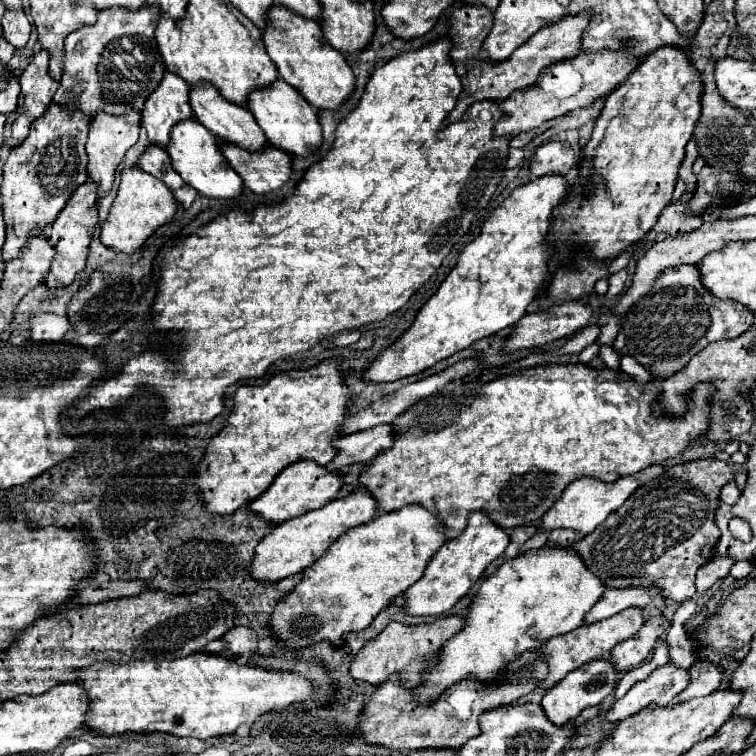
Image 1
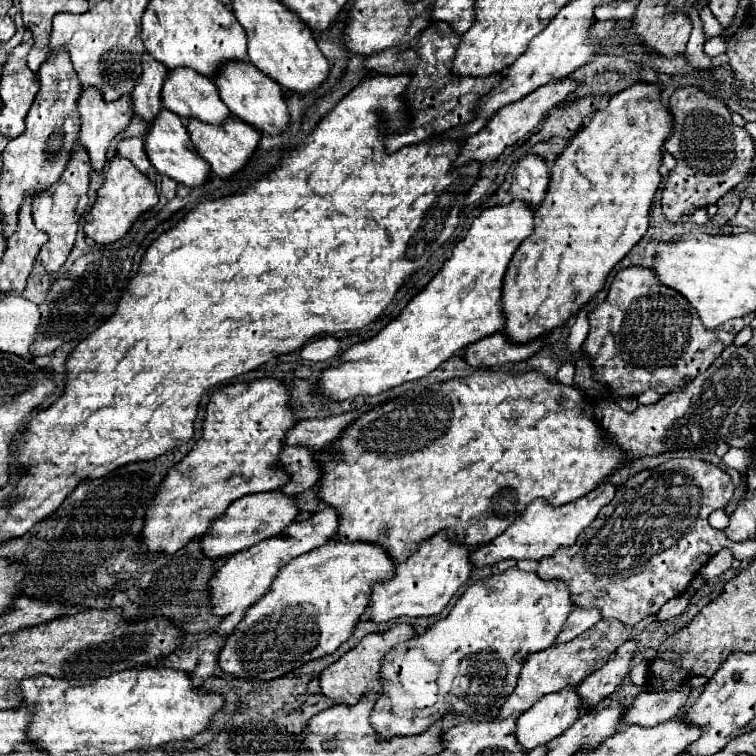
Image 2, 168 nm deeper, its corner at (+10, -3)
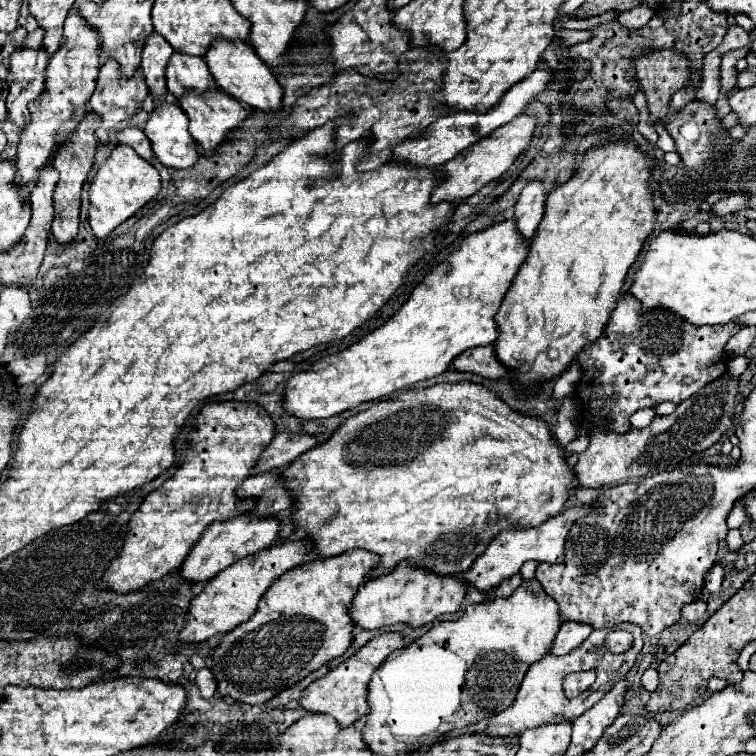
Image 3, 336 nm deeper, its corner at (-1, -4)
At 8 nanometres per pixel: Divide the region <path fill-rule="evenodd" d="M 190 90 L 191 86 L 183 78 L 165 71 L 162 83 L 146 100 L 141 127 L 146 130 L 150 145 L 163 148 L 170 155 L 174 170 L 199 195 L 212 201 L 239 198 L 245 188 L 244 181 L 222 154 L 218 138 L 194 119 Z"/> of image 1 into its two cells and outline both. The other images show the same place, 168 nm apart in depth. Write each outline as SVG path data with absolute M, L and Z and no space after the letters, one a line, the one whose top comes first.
M165 71L162 83L148 96L141 112L141 127L146 130L150 145L165 150L173 128L183 120L194 118L190 90L183 78Z
M193 118L177 124L177 127L173 128L169 147L164 151L170 155L174 170L188 186L197 190L199 195L212 201L239 198L242 195L245 188L242 177L233 170L222 154L218 138L206 127L202 127L198 120Z

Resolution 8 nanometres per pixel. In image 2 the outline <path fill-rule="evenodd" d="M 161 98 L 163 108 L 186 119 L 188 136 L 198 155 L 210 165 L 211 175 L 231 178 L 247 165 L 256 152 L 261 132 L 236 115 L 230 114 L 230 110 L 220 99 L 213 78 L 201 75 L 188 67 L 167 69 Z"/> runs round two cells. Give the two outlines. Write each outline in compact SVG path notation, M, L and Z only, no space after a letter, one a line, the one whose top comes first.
M176 67L176 69L167 69L164 86L162 86L161 98L163 108L180 115L187 119L188 117L197 117L205 123L217 125L223 123L230 115L230 110L220 99L220 94L214 85L213 78L201 75L192 68Z
M232 114L224 119L223 123L217 125L205 123L197 117L188 117L185 122L194 149L210 165L211 175L217 175L220 178L231 178L232 175L243 169L256 152L256 147L261 139L261 132Z

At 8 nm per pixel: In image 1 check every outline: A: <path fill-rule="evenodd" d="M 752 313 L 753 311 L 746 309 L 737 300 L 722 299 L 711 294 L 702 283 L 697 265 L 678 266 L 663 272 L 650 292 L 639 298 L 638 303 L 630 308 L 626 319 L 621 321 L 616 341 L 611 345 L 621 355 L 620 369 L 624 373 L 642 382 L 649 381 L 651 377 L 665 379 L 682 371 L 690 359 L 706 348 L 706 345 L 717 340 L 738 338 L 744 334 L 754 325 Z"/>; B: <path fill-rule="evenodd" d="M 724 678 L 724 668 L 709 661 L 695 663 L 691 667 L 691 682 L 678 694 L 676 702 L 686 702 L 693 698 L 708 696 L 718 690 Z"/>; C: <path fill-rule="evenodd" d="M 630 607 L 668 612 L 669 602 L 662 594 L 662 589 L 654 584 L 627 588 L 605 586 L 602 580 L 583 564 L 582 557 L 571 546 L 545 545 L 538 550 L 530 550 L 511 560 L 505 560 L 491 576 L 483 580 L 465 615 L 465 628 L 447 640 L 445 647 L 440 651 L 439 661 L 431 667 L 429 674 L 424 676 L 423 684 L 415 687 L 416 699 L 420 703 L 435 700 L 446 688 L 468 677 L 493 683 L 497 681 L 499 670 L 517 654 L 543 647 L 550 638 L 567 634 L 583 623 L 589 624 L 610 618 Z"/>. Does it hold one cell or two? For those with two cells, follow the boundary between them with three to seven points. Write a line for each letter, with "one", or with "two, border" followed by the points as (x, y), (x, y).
A: two, border (621, 355), (629, 353), (651, 376)
B: one
C: two, border (607, 587), (585, 614), (583, 622)

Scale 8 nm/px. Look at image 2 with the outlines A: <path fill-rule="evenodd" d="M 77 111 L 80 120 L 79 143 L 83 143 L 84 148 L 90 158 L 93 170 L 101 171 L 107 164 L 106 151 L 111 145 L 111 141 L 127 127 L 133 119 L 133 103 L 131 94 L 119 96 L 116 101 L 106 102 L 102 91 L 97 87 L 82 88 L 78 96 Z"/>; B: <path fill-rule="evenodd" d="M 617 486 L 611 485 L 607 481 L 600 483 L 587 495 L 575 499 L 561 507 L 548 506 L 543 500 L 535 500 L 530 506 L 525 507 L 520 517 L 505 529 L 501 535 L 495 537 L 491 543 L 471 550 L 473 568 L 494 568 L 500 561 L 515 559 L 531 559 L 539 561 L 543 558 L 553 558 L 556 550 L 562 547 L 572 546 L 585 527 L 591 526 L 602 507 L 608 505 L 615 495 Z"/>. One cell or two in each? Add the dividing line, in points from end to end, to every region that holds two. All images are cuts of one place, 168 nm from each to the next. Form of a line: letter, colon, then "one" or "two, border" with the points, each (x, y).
A: one
B: one

